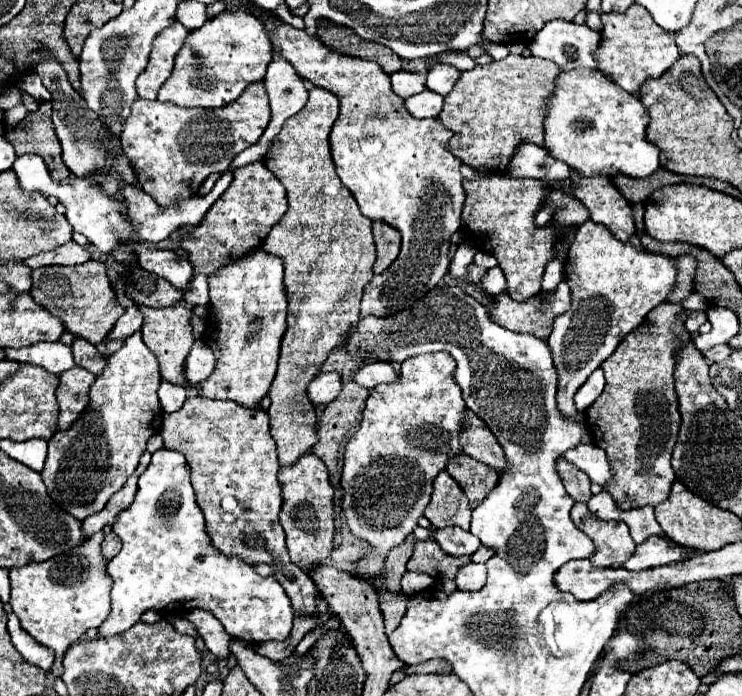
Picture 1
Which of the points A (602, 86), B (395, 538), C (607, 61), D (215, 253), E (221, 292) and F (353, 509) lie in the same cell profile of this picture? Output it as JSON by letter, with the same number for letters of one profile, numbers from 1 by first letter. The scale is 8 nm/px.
{"A":1,"B":2,"C":3,"D":4,"E":5,"F":2}

